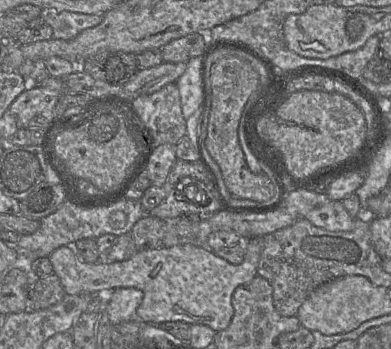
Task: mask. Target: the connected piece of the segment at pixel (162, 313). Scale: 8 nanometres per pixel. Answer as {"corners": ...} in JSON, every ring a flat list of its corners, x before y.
{"corners":[[257,236,243,241,245,258,239,265,234,265,219,257,207,246,193,244,162,247,159,249,139,250,134,256,125,261,90,264,82,261,73,246,61,246,49,256,53,274,60,279,66,295,100,294,106,295,116,288,136,288,143,292,141,304,137,308,137,315,146,323,163,323,182,321,188,324,201,324,219,332,226,329,234,315,232,297,236,288,249,283,257,276,260,255,264,247,264,236]]}

